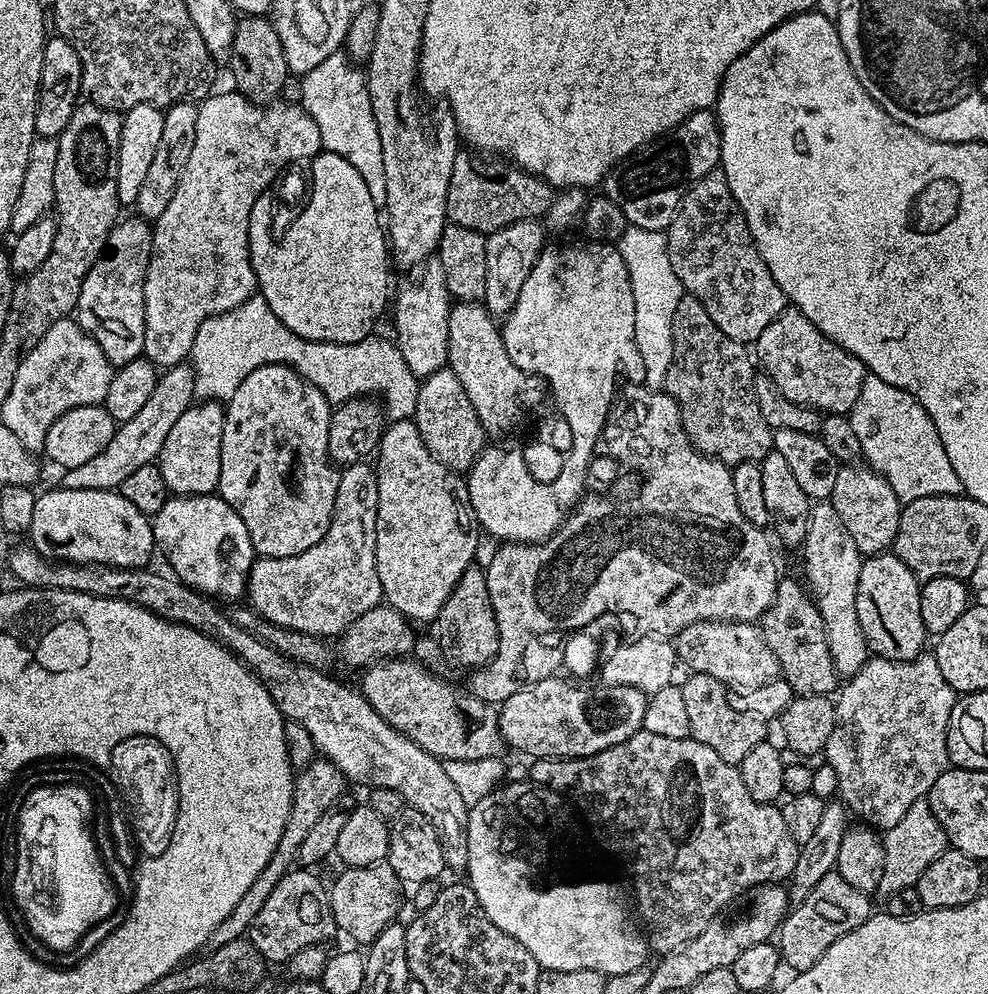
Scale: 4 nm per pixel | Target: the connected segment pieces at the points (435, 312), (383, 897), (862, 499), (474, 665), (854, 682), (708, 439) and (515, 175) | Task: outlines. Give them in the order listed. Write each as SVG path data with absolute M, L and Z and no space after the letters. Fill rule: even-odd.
M429 259L424 270L424 277L417 284L406 285L397 296L395 293L394 303L390 308L392 324L396 327L394 343L398 346L402 358L406 358L406 366L410 366L410 370L418 378L434 374L448 364L450 314L454 303L448 294L439 259Z
M386 862L357 868L345 867L343 871L328 888L332 917L341 933L345 932L361 946L367 946L399 917L396 915L400 912L400 903L404 900L406 888L398 874L394 874L394 870Z
M860 462L841 466L838 478L834 481L834 494L830 503L846 534L854 538L854 546L858 546L865 557L878 556L895 545L902 502L894 490L890 490L886 478L882 478L872 468Z
M473 566L467 568L458 578L450 598L437 614L434 627L440 631L440 644L444 652L456 664L467 670L479 670L491 662L498 650L498 622L494 606L490 602L490 586L486 586L484 568Z
M924 652L912 660L890 660L880 657L869 657L868 661L861 666L859 671L855 673L849 680L839 689L835 699L835 718L834 727L827 738L827 746L825 748L825 763L834 768L838 782L838 794L844 806L856 817L860 816L871 829L882 832L888 831L892 826L896 826L897 822L902 819L910 806L923 799L929 789L932 788L937 778L950 766L948 758L948 730L950 722L950 714L953 713L953 706L958 699L957 693L946 678L942 675L942 670L938 667L935 655Z
M687 294L678 302L678 310L674 310L672 345L674 358L670 358L670 370L666 370L663 391L667 392L670 398L674 398L674 402L678 402L686 438L690 438L690 442L703 456L720 460L729 466L735 466L747 460L757 462L763 460L766 453L773 451L772 433L774 430L768 425L766 418L762 418L762 410L758 410L756 397L758 372L754 367L754 360L749 349L734 338L722 334L722 330L714 326L714 318L706 314L706 306L702 306L698 298Z
M457 151L454 166L450 170L450 186L446 190L447 223L491 234L514 222L534 220L547 213L554 195L551 184L534 174L523 172L503 158L489 158L484 154L468 152Z

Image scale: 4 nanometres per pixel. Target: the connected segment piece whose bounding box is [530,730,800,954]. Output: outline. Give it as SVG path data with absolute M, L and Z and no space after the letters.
M646 731L635 732L626 742L618 742L618 746L610 746L598 754L589 756L574 756L571 758L561 758L559 756L542 756L531 761L532 776L531 783L538 788L548 788L557 794L569 792L574 803L580 807L580 812L596 827L596 832L608 843L608 848L628 867L628 872L632 875L632 888L636 891L636 908L640 911L640 920L644 923L643 931L646 933L648 947L653 953L663 954L666 952L676 952L686 942L690 942L706 925L722 911L728 907L728 903L734 899L732 884L744 884L740 886L759 886L761 884L778 884L787 881L794 870L794 862L798 862L800 845L786 830L786 818L783 811L776 804L763 804L754 802L750 798L750 793L746 791L746 786L740 777L740 769L737 765L722 762L710 746L691 738L662 738L658 734L650 734Z

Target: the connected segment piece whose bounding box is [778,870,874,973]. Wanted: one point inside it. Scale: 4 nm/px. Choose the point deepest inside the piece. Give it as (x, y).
(833, 909)

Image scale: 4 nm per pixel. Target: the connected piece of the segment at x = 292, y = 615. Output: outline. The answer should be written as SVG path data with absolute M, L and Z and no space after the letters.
M371 463L347 465L340 473L336 509L326 534L310 550L290 558L256 558L248 575L246 600L269 624L321 638L339 637L366 610L381 607L384 591L378 582L376 527L378 526L378 478Z

